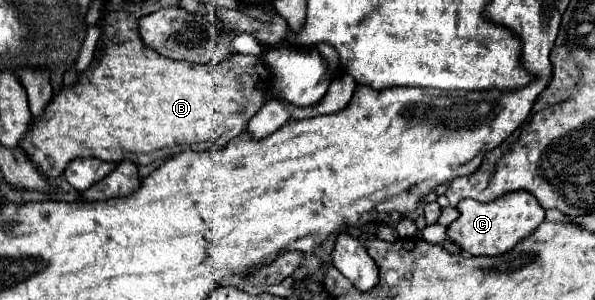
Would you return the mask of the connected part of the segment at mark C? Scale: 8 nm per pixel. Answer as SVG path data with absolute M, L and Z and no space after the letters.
M528 191L508 193L492 203L480 203L474 199L466 199L458 203L456 209L460 211L460 217L448 225L446 233L450 241L454 241L462 251L474 257L476 255L494 257L494 255L502 255L514 249L518 241L528 237L530 231L534 231L544 221L544 209L540 207L538 199L534 199L534 195L530 195Z

